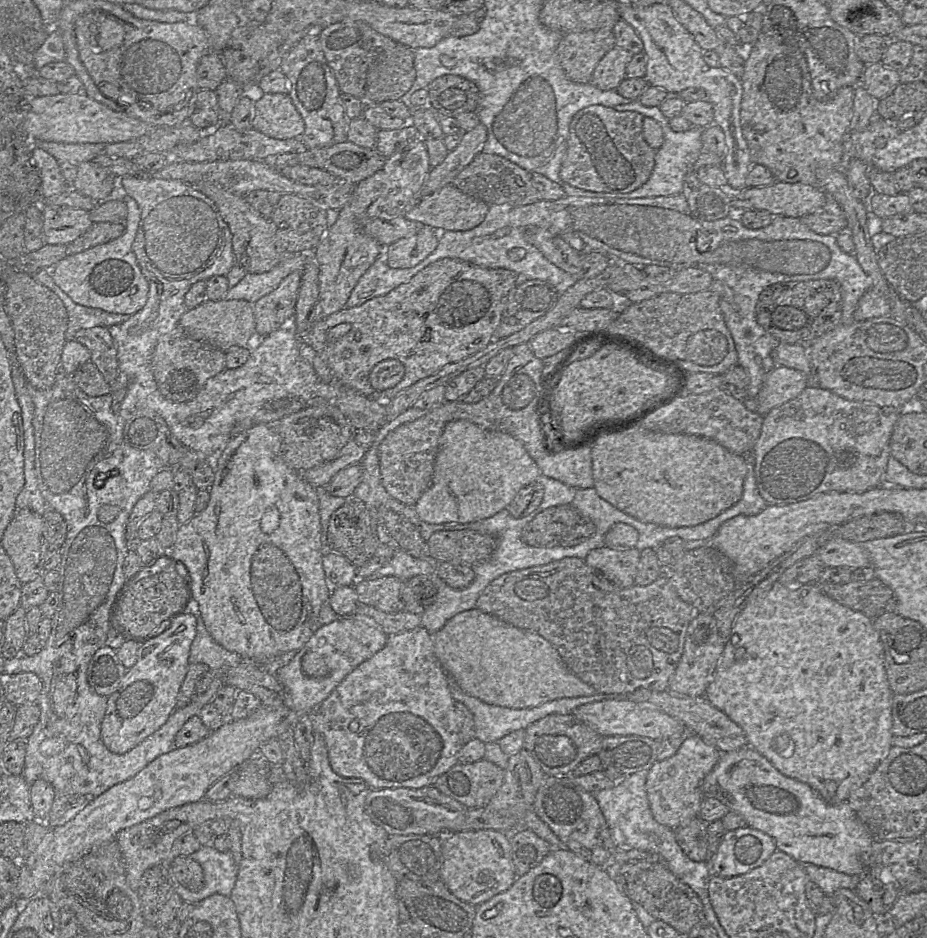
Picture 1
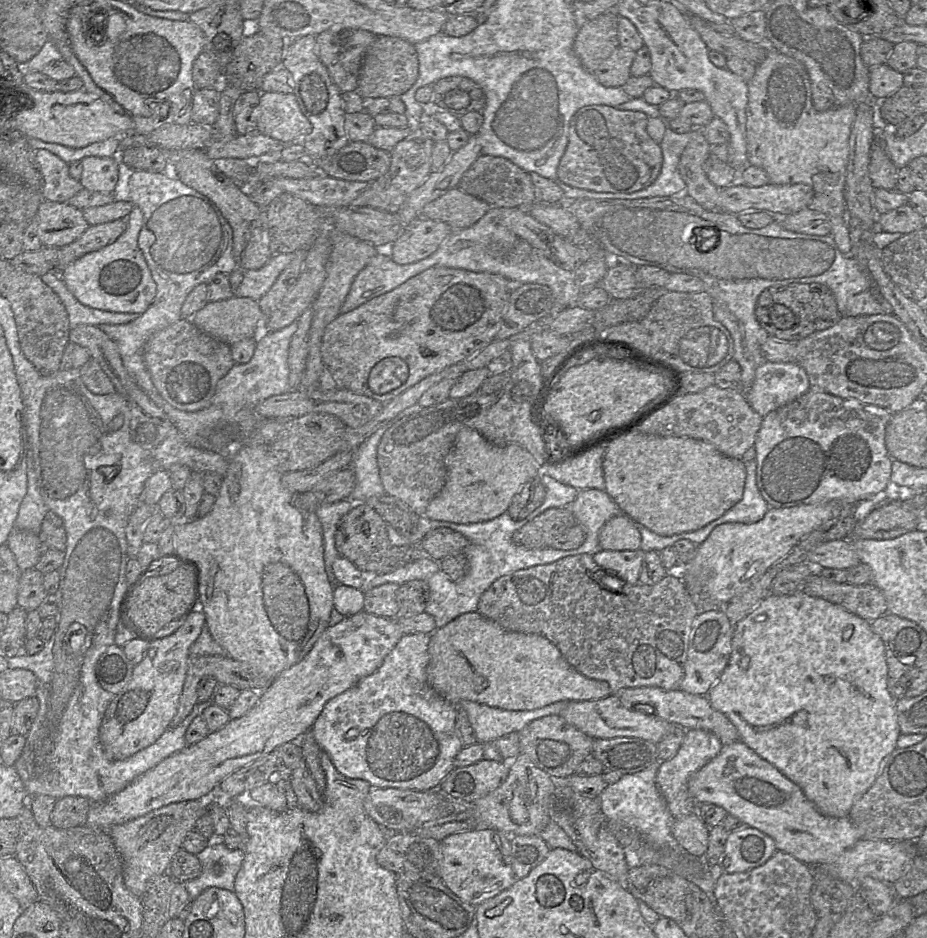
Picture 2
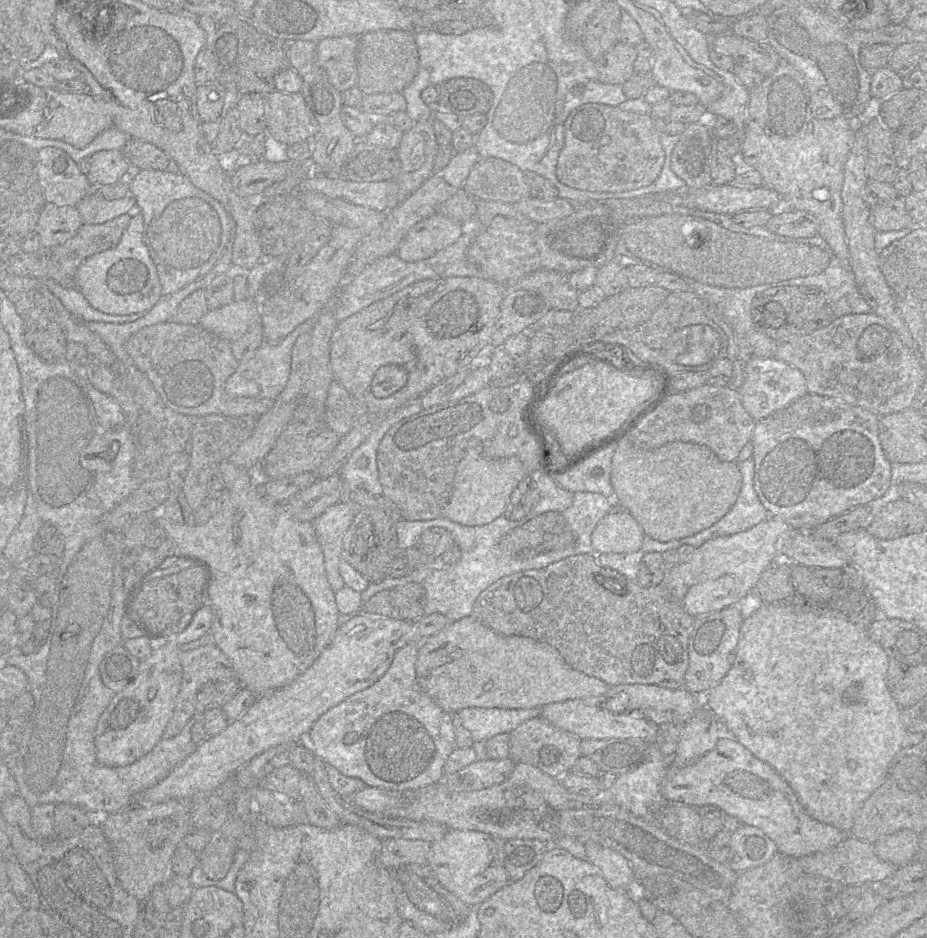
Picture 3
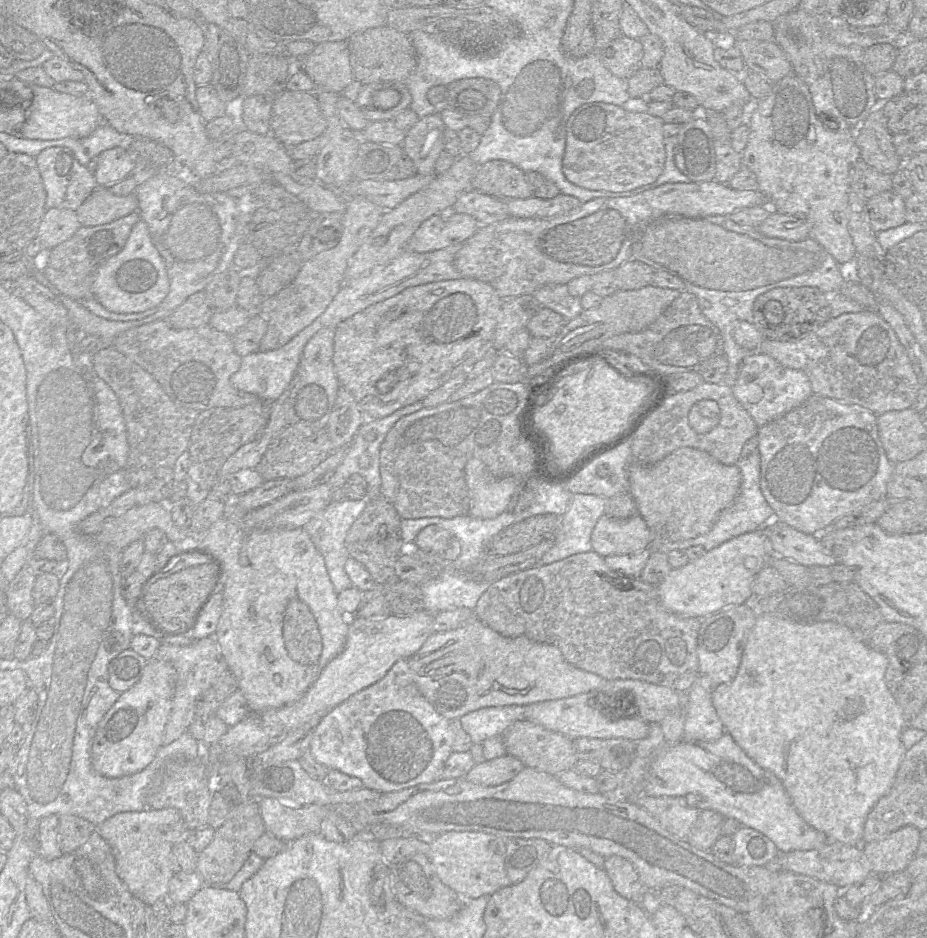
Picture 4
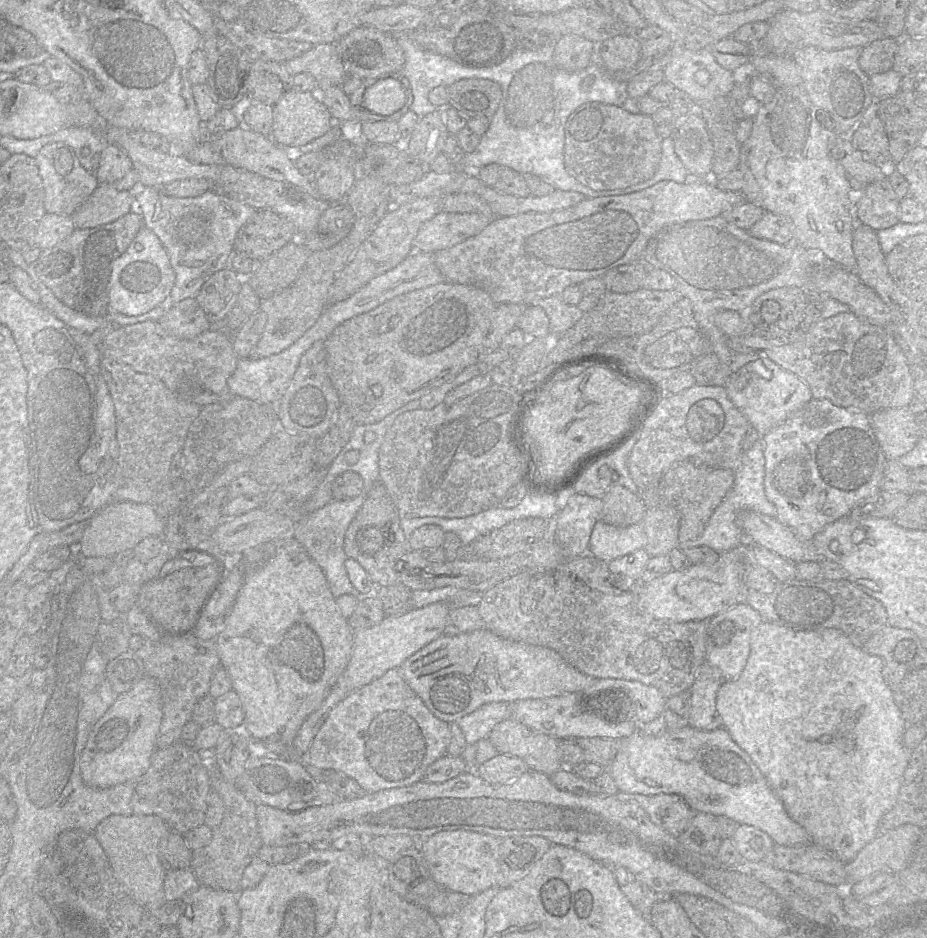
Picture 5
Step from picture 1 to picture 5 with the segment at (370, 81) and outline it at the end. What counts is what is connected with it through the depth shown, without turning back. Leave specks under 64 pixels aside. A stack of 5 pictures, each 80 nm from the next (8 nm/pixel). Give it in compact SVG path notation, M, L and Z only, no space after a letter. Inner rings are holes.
M359 26L336 42L339 55L348 75L364 79L374 79L395 72L401 72L405 55L392 34L371 26Z

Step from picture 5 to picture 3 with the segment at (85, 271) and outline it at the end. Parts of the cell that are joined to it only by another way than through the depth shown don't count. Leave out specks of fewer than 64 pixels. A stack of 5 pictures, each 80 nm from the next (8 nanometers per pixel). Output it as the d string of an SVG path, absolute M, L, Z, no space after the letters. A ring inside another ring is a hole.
M124 214L102 224L83 224L78 232L64 244L51 251L45 251L49 252L48 277L65 288L76 288L75 276L80 264L94 254L115 248L119 244L130 220L131 215Z

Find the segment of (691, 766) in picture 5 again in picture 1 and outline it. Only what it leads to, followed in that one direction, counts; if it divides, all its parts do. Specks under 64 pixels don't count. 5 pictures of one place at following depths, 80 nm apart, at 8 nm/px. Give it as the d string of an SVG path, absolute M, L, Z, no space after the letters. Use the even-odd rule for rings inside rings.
M749 745L722 753L717 764L703 779L701 791L704 798L720 800L729 810L740 814L749 827L772 837L777 850L788 854L798 863L830 868L853 877L860 877L864 873L861 856L874 839L847 802L827 803L808 784L783 775Z

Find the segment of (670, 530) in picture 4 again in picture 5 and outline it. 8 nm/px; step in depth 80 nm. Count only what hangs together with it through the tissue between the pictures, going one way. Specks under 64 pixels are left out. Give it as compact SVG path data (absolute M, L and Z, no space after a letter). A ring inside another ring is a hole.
M685 460L675 464L658 480L660 505L671 505L681 515L679 542L694 540L701 536L712 514L724 500L735 480L731 469L712 468Z

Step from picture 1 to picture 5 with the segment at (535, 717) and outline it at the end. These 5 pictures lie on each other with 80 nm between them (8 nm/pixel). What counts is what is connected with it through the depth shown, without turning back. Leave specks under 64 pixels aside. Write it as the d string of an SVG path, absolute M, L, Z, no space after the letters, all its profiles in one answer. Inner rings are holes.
M492 702L484 704L472 713L456 721L468 745L485 739L495 725L512 717L512 703Z

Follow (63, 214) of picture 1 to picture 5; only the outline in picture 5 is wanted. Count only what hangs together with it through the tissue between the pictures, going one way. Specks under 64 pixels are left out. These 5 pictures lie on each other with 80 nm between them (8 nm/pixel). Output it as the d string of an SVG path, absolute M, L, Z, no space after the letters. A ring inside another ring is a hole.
M46 213L38 225L35 244L42 250L52 248L68 238L75 230L72 217L55 213Z

